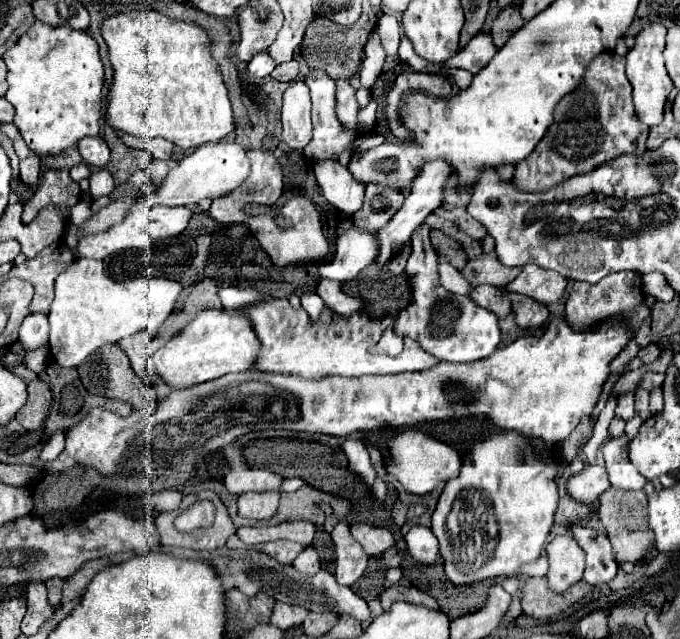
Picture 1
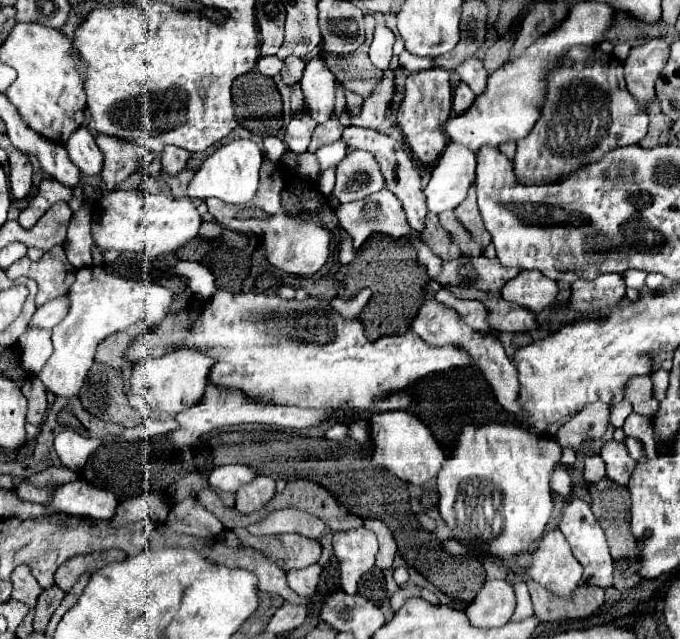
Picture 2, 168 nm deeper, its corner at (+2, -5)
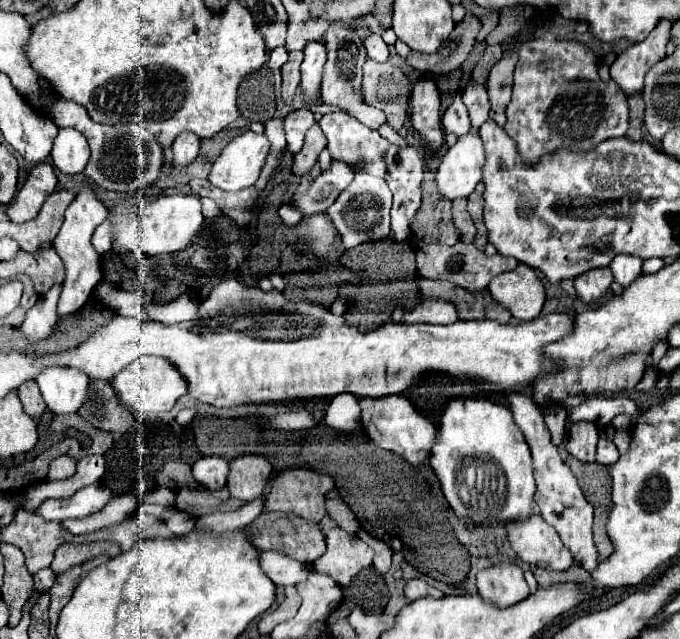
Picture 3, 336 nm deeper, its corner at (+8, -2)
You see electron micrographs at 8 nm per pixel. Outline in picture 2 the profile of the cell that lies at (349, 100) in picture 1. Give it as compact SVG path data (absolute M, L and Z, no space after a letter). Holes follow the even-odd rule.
M333 115L329 121L325 121L323 125L317 125L315 131L313 131L313 137L311 137L311 145L309 145L309 153L315 153L319 147L323 145L329 145L337 139L341 139L341 133L343 133L343 125L339 123L339 119Z

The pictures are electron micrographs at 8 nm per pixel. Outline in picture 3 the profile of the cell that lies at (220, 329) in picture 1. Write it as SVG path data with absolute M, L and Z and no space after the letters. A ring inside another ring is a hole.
M141 356L113 378L113 388L119 392L119 400L141 414L163 414L175 406L175 402L189 394L189 384L181 378L181 372L161 356Z

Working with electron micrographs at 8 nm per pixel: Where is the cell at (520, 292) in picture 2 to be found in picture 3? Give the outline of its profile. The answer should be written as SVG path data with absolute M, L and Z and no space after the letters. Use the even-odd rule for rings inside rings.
M525 264L493 278L489 290L493 300L509 308L517 320L537 318L545 302L545 288L537 272Z

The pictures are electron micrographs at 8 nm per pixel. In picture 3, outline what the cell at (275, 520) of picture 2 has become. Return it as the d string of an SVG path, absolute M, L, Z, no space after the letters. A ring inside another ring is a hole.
M287 470L273 480L273 488L265 500L265 512L281 512L281 514L297 514L307 522L321 522L325 516L325 494L333 488L333 478L313 472L313 470Z

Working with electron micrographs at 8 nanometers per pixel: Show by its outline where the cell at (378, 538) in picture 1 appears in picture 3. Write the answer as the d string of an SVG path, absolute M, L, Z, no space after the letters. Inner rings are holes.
M359 530L357 532L357 536L361 538L361 540L365 540L373 550L375 550L375 558L373 558L373 566L375 566L375 570L379 572L379 574L385 574L387 570L389 570L389 566L391 566L391 548L387 546L387 544L383 544L381 540L377 540L377 538L373 538L371 534L367 534L365 530Z

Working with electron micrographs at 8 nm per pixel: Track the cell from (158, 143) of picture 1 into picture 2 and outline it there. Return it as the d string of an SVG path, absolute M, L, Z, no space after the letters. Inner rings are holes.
M167 145L167 149L163 151L163 171L169 175L181 173L185 169L189 157L191 157L189 151L175 147L175 145Z

